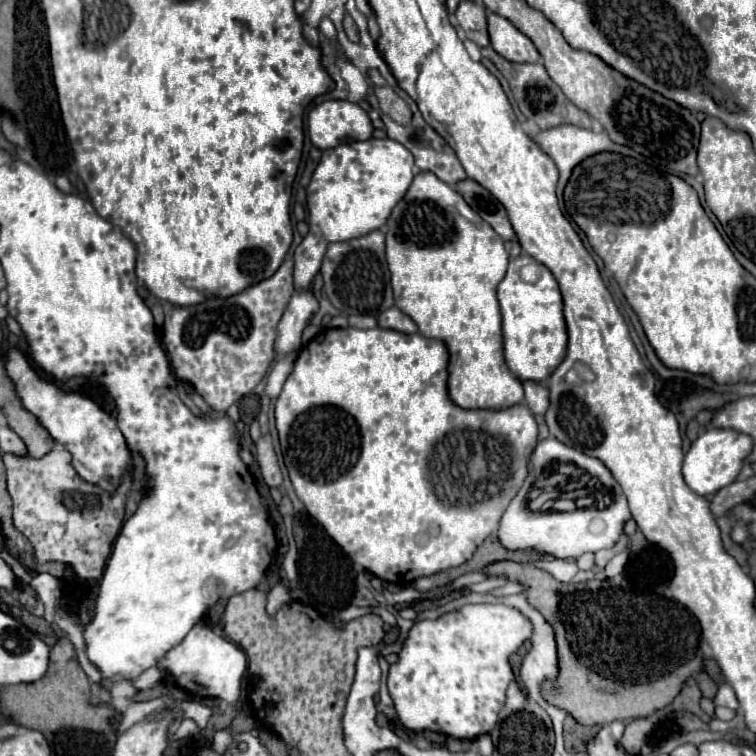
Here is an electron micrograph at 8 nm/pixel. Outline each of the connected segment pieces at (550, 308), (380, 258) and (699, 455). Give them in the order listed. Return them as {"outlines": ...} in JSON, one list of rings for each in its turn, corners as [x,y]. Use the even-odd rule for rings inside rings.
{"outlines":[[[[520,255],[520,257],[510,261],[508,273],[497,287],[497,298],[500,309],[502,309],[504,357],[506,357],[508,369],[522,381],[540,381],[540,383],[546,381],[554,373],[554,369],[562,363],[562,359],[566,357],[566,349],[568,349],[568,331],[566,331],[564,313],[562,313],[562,295],[560,295],[560,289],[558,289],[558,283],[554,279],[554,275],[542,263],[538,263],[534,257]],[[526,265],[538,267],[538,277],[536,277],[534,283],[528,283],[520,277],[520,271]]],[[[372,231],[352,241],[328,245],[320,273],[324,277],[324,291],[336,309],[340,309],[346,315],[378,317],[382,311],[394,305],[392,287],[390,287],[390,271],[388,271],[384,249],[386,245],[384,245],[382,231]]],[[[706,429],[684,457],[682,475],[686,485],[698,495],[712,495],[736,481],[746,457],[752,453],[752,437],[734,429]]]]}

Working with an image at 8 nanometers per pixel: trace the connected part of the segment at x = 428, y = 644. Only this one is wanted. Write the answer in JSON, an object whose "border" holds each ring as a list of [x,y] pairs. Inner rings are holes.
{"border":[[[470,603],[438,619],[416,621],[402,643],[398,661],[390,665],[388,693],[402,725],[411,731],[426,729],[454,739],[476,739],[490,733],[498,723],[498,713],[506,703],[506,689],[514,681],[510,657],[532,635],[532,623],[516,607],[494,603]]]}

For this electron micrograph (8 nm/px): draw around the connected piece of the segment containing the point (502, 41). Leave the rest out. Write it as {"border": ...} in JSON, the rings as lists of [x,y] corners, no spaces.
{"border":[[[488,11],[488,31],[492,47],[508,61],[518,61],[518,63],[540,61],[540,53],[536,51],[534,43],[522,31],[518,31],[508,19],[492,11]]]}

